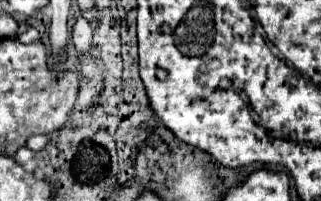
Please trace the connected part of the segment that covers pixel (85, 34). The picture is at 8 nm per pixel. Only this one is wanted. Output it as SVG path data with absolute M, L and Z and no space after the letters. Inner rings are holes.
M80 16L76 20L76 24L72 26L72 40L74 40L78 54L90 52L90 48L92 48L92 28L90 28L90 24L84 16Z

